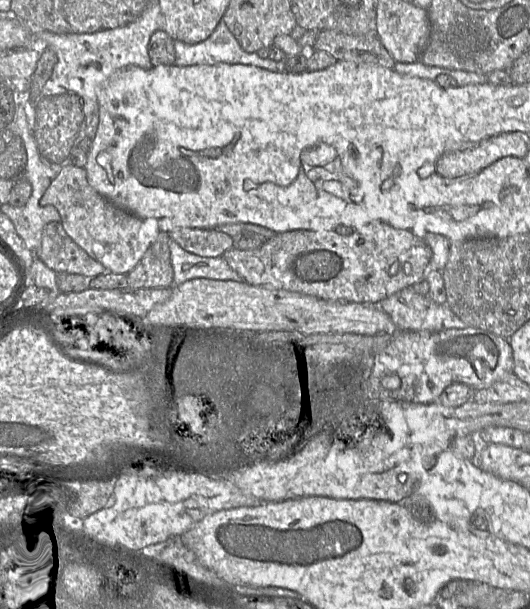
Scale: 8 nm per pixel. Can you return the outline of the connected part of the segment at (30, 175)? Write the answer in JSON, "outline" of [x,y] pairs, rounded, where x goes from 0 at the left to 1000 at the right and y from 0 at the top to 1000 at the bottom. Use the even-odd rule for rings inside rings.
{"outline":[[[55,197],[47,202],[43,223],[40,217],[34,218],[42,228],[42,235],[49,250],[49,271],[42,287],[58,302],[60,330],[64,319],[64,338],[68,330],[74,340],[77,323],[96,302],[98,296],[106,291],[117,273],[89,271],[77,263],[77,256],[72,250],[66,233],[62,227],[58,227]]]}

